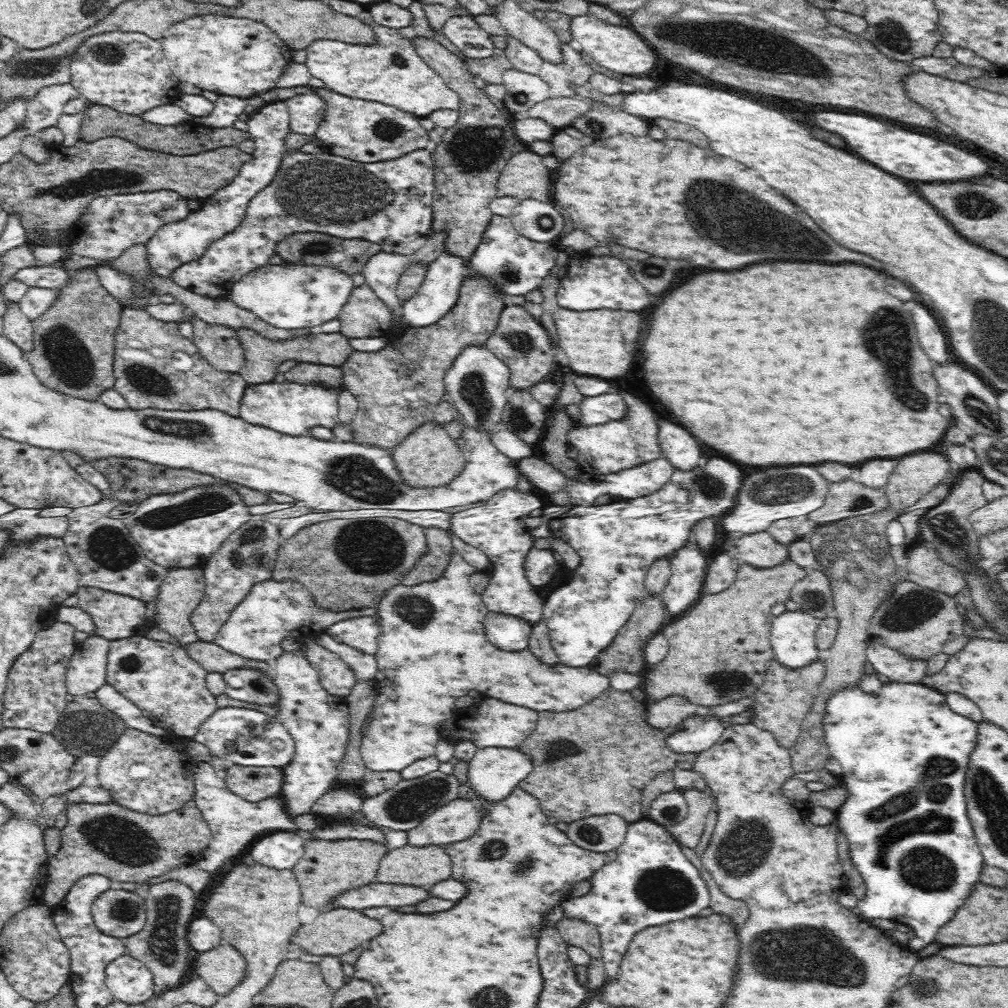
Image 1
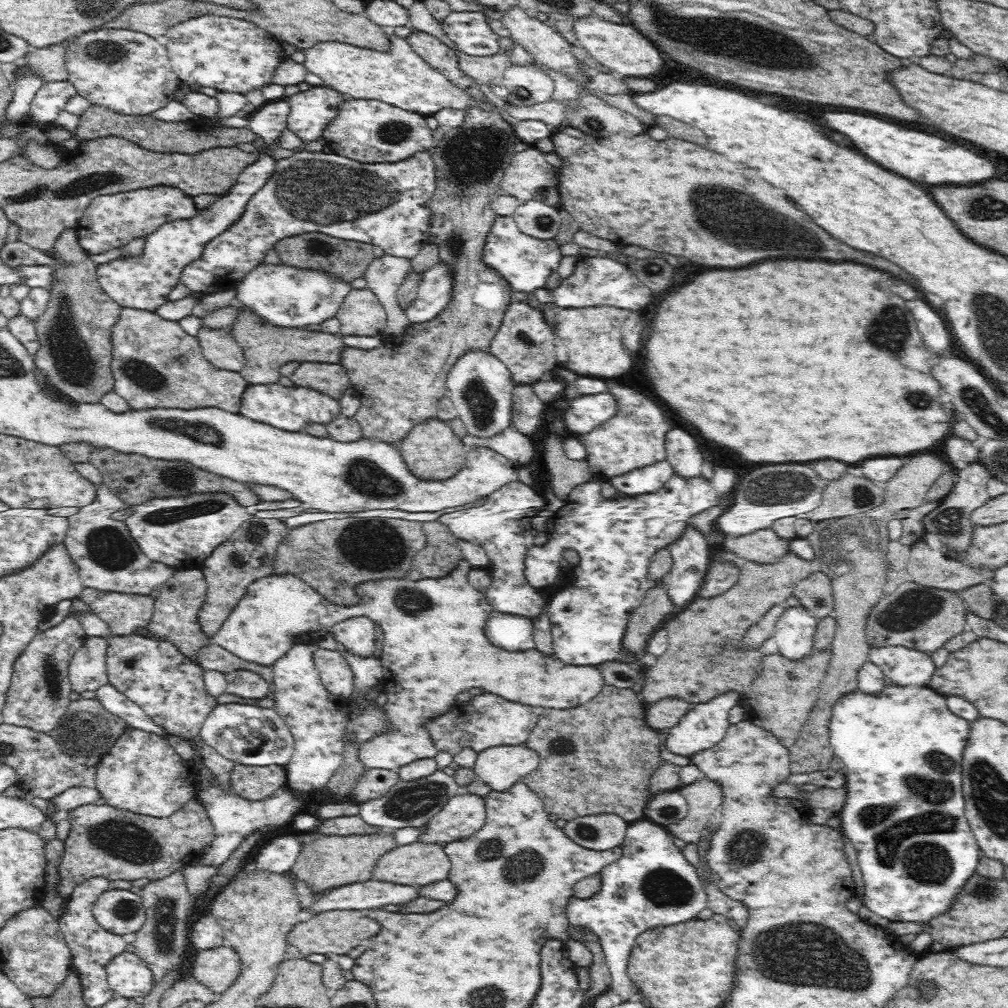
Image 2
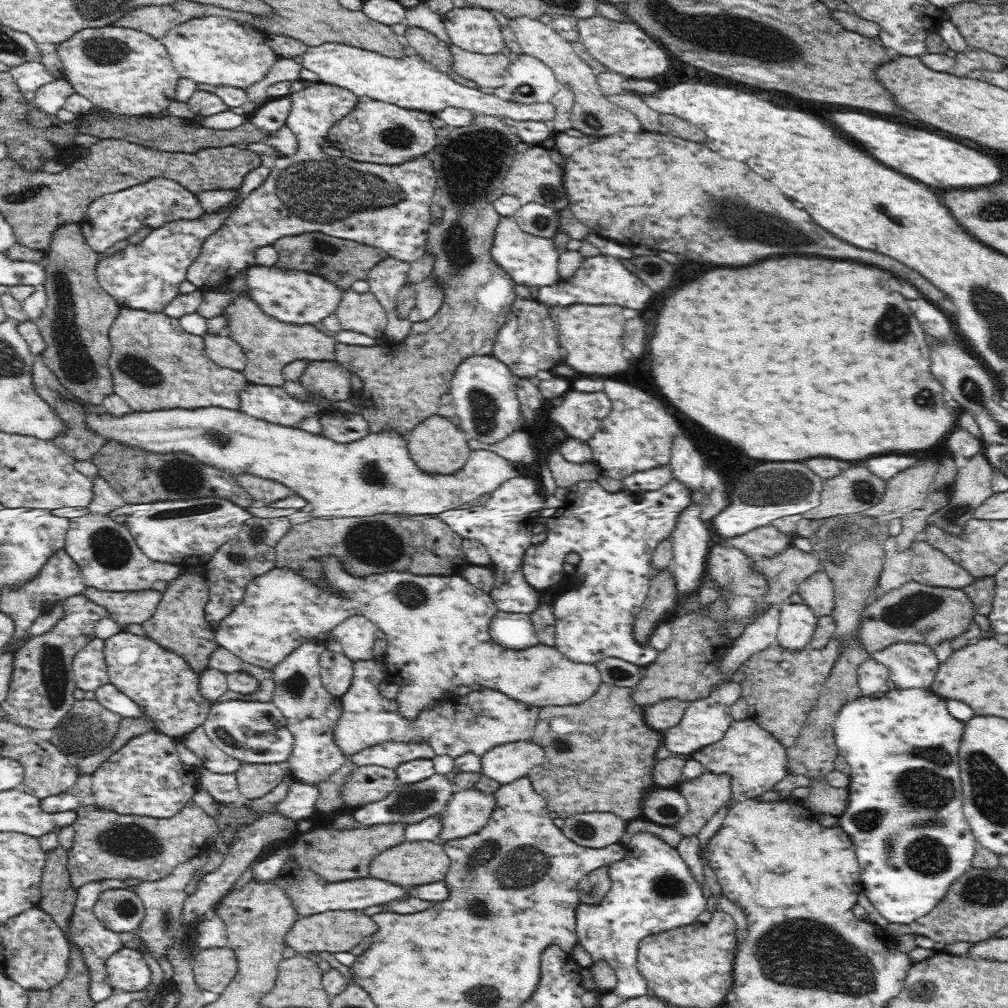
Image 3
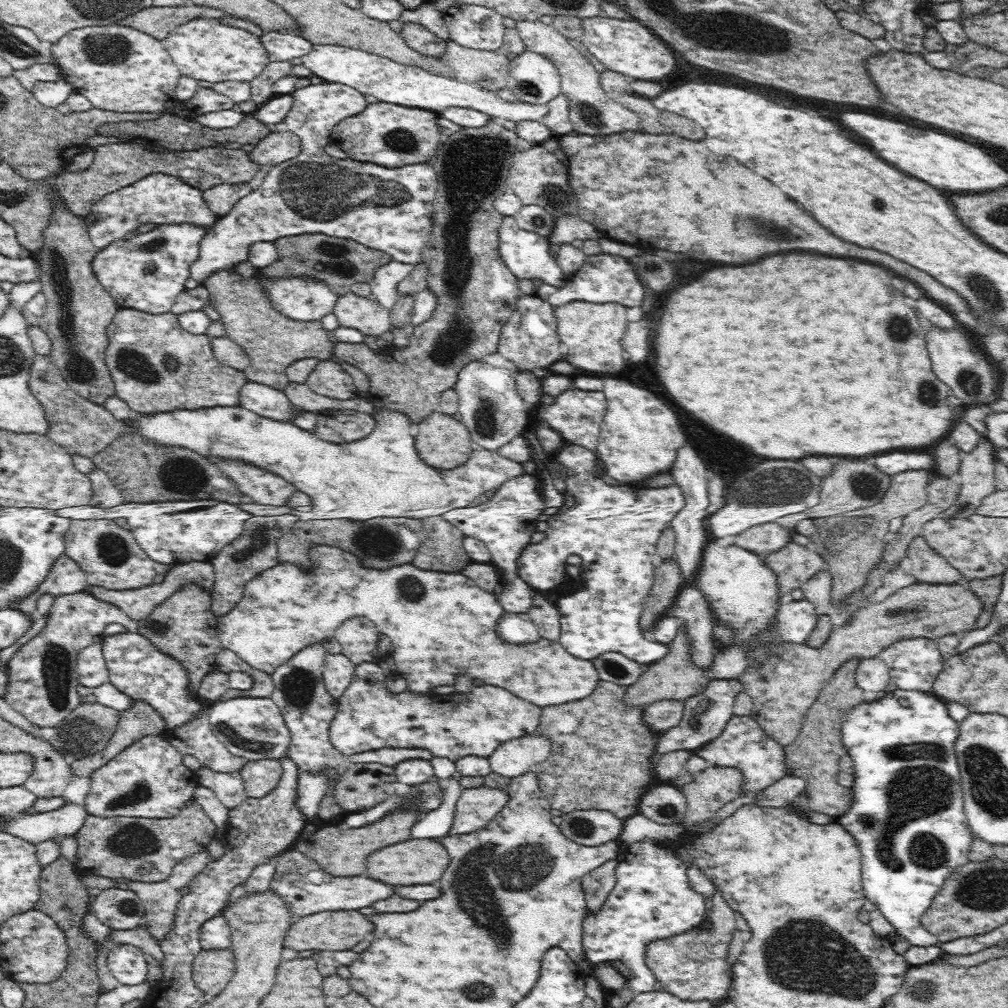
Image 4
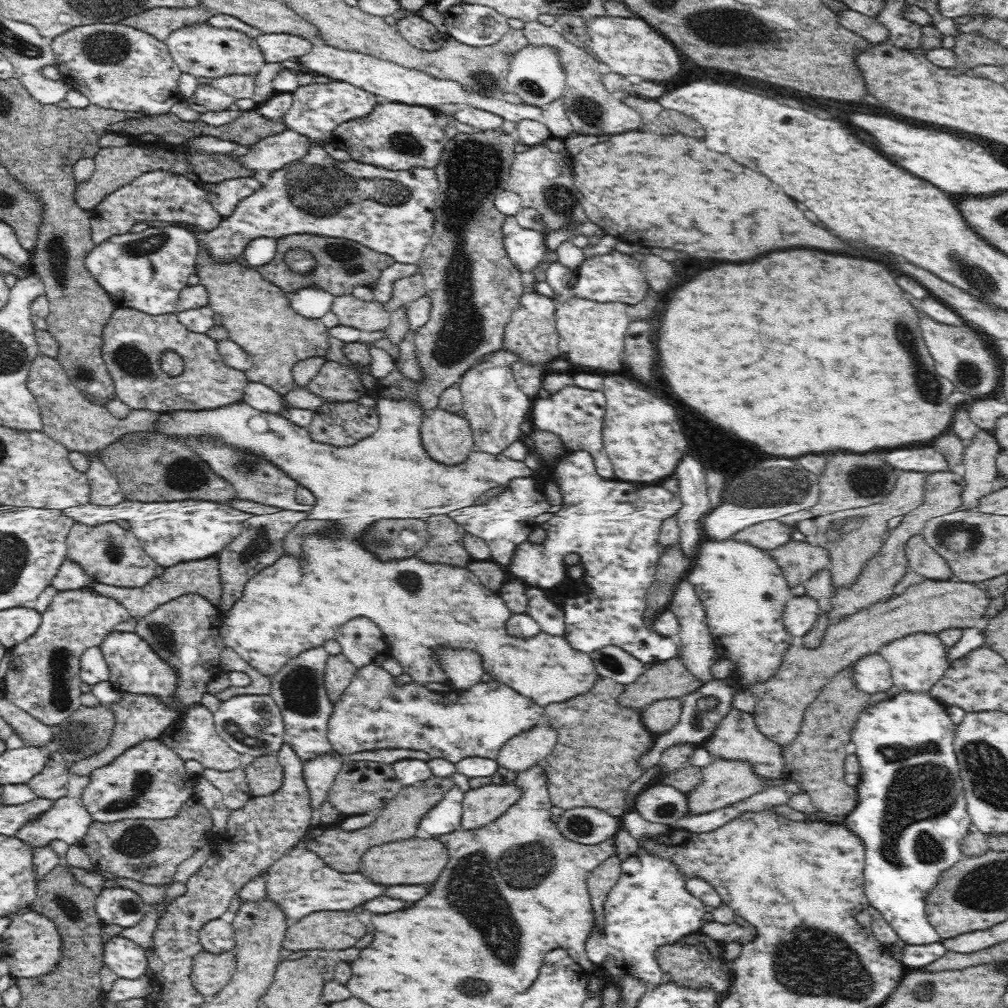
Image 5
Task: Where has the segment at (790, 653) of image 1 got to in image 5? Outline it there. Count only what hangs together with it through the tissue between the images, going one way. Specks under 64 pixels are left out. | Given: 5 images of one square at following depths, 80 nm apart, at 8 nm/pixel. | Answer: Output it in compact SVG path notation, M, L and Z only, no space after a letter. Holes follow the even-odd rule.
M794 595L786 603L782 614L785 629L798 640L814 626L822 614L818 601L808 595Z

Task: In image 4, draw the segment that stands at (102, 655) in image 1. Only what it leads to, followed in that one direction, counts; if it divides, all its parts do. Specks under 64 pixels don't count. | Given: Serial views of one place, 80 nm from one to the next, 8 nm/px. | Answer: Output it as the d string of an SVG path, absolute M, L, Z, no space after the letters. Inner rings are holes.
M101 643L83 648L77 658L79 684L96 688L109 682L109 670L103 657Z

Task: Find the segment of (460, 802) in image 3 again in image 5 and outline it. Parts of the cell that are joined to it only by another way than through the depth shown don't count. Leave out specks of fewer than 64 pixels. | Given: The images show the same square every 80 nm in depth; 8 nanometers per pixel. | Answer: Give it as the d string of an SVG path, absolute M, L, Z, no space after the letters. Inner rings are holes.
M516 781L471 789L464 793L461 829L474 830L496 821L521 798Z

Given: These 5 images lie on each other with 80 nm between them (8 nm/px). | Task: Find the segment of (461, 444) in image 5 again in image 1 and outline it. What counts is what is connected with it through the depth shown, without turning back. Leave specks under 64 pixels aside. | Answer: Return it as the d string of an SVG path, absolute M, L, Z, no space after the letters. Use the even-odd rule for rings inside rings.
M433 420L420 425L392 449L393 462L402 481L410 488L439 488L448 485L465 467L460 441L450 437L442 424Z

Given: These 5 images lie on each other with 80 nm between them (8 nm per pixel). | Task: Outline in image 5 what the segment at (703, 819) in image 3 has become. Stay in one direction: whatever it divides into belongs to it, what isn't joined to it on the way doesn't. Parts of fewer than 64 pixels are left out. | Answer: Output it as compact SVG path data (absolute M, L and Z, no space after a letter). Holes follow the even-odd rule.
M712 761L703 769L703 781L688 792L687 803L690 814L712 813L712 810L730 806L731 804L747 799L749 796L769 789L770 787L779 787L786 782L784 778L762 778L757 776L749 764L744 761Z

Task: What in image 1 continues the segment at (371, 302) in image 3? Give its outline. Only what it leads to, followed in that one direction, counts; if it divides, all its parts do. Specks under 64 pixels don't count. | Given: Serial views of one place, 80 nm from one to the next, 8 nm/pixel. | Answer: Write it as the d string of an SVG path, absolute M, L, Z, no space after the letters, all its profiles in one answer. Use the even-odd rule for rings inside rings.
M366 283L352 289L351 297L344 304L337 319L341 322L340 333L348 339L383 337L389 334L392 325L390 307Z

